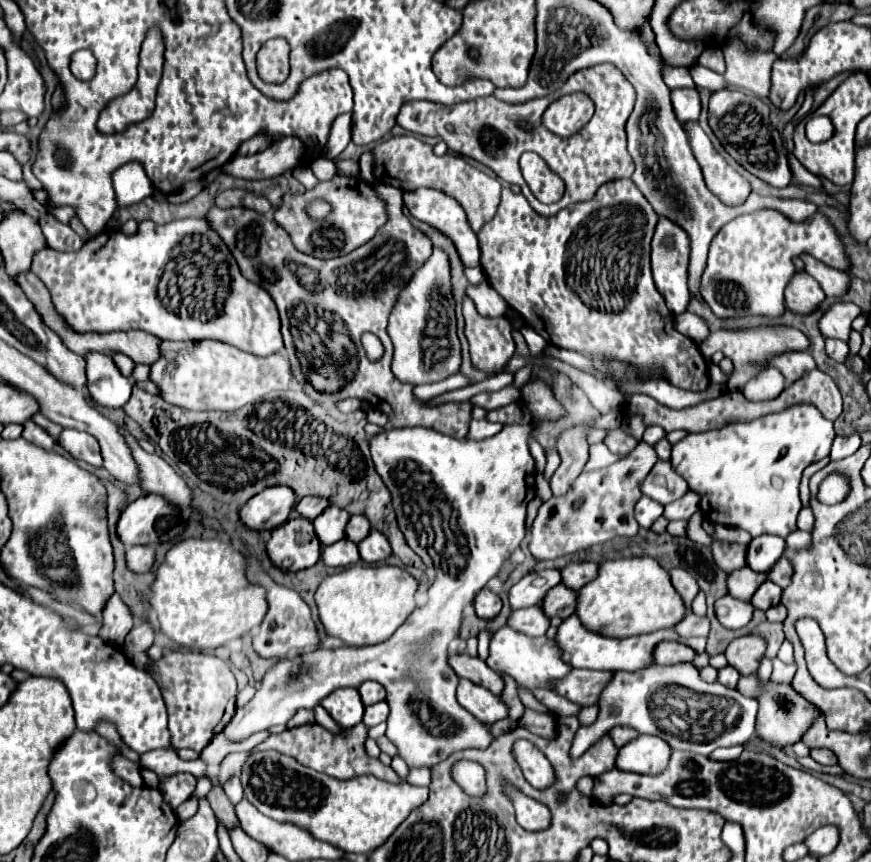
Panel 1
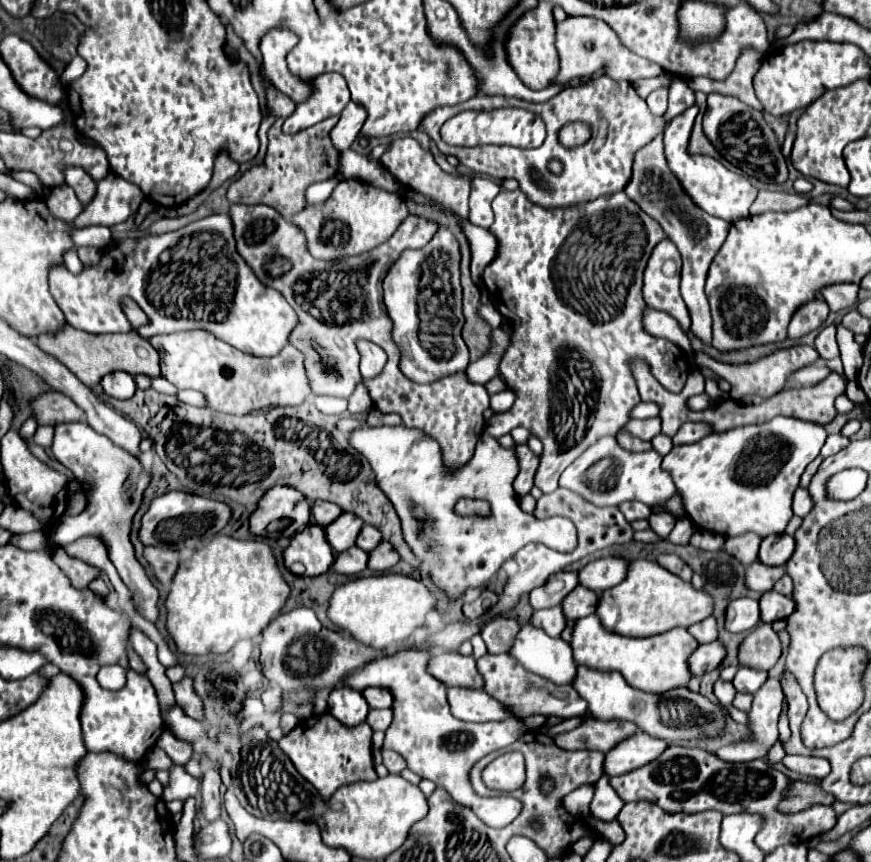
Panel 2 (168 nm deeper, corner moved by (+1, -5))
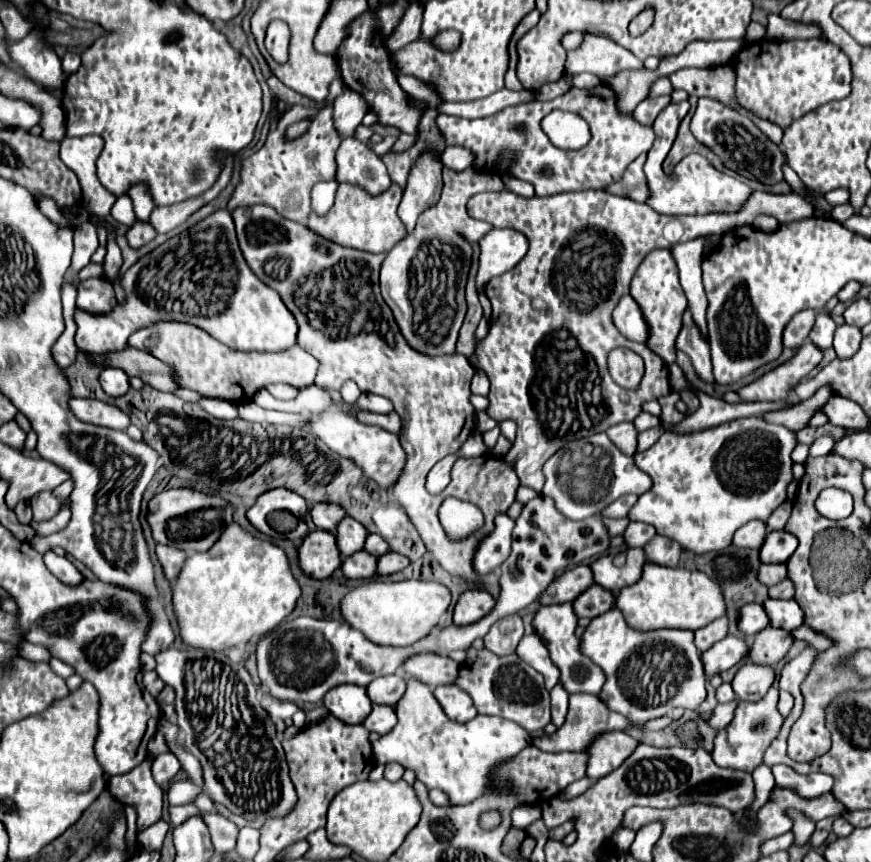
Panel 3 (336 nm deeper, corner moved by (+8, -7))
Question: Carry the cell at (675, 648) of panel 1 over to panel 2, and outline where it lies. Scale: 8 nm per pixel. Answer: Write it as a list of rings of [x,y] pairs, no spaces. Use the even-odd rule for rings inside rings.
[[[713,641],[713,643],[707,643],[707,645],[699,645],[693,651],[693,655],[687,659],[689,673],[701,677],[705,671],[715,669],[721,663],[723,657],[725,657],[725,647],[719,641]]]

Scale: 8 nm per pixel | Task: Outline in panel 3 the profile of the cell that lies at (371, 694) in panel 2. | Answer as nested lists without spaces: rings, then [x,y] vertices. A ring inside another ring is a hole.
[[[386,675],[372,681],[372,685],[368,685],[366,689],[372,703],[380,703],[380,705],[384,703],[384,705],[394,707],[406,691],[406,679],[400,675]]]

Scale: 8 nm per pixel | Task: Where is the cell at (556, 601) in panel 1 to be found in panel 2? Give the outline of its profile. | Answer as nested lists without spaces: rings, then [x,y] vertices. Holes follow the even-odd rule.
[[[575,587],[561,603],[563,607],[563,615],[569,621],[577,621],[581,617],[587,617],[591,613],[595,613],[597,607],[597,593],[593,593],[587,587]]]

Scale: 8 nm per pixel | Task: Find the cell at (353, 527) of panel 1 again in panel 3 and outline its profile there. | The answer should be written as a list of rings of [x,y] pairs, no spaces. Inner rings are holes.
[[[370,535],[368,537],[368,541],[366,541],[366,547],[364,547],[368,553],[372,553],[372,555],[376,555],[376,557],[380,557],[380,555],[384,555],[384,553],[388,553],[390,551],[390,547],[388,547],[388,543],[380,537],[380,535]]]

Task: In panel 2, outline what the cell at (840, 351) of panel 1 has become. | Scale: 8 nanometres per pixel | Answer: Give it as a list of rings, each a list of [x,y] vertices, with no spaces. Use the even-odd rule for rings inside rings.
[[[829,325],[825,327],[817,339],[815,339],[815,349],[819,351],[819,355],[823,359],[835,359],[839,357],[839,347],[837,347],[837,341],[835,341],[835,325]]]

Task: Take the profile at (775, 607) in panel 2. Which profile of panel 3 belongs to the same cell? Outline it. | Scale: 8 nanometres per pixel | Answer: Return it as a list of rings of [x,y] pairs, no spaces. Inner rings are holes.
[[[768,599],[764,603],[764,609],[770,617],[772,627],[792,631],[792,629],[798,629],[800,625],[804,625],[804,611],[800,609],[800,605],[794,599],[790,599],[790,601]]]

